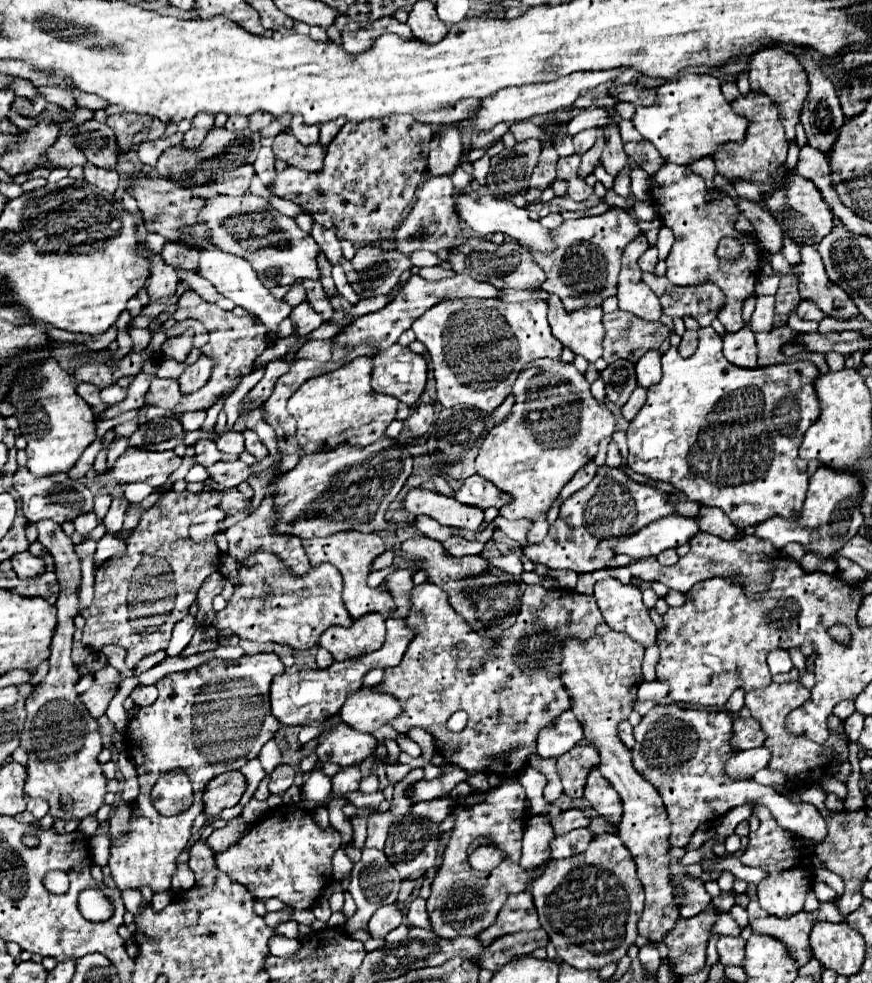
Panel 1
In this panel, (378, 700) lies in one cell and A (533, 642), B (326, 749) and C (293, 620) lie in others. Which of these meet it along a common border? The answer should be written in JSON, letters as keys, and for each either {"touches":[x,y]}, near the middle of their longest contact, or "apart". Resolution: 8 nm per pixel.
{"A":{"touches":[392,696]},"B":{"touches":[354,728]},"C":"apart"}

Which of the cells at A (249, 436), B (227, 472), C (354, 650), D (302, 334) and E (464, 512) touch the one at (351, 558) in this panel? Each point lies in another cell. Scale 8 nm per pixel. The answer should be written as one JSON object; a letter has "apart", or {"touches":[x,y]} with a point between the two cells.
{"A":"apart","B":"apart","C":{"touches":[371,612]},"D":"apart","E":"apart"}

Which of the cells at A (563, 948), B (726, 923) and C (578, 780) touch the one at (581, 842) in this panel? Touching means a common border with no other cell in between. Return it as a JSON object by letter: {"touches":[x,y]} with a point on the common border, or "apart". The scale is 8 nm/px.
{"A":{"touches":[574,854]},"B":"apart","C":"apart"}

